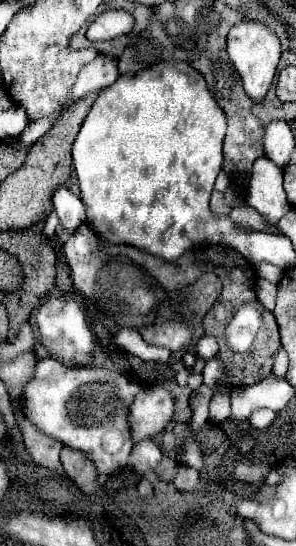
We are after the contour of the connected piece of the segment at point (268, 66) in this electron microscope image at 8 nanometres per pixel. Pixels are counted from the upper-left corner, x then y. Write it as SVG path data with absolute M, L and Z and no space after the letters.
M242 20L240 24L236 24L230 34L228 34L228 56L232 60L232 64L236 66L244 90L248 96L254 96L254 100L262 100L268 92L268 88L272 86L278 62L280 62L280 40L278 36L262 22L254 22L254 20Z

